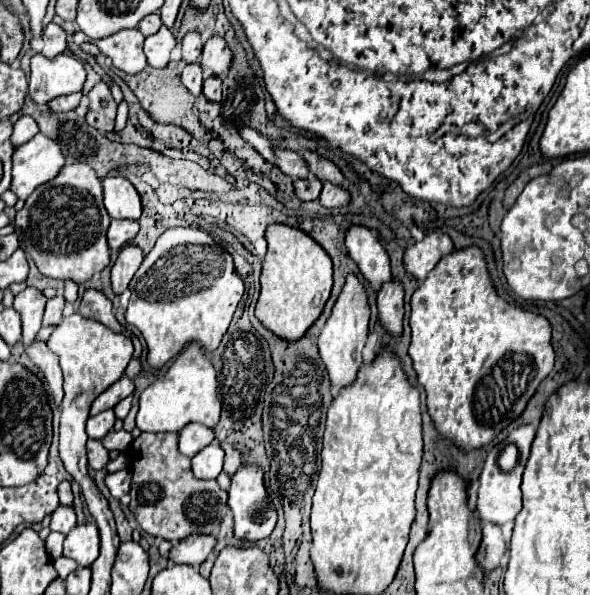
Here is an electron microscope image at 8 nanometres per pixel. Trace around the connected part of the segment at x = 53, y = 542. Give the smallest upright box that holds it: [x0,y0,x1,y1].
[46,531,66,559]

